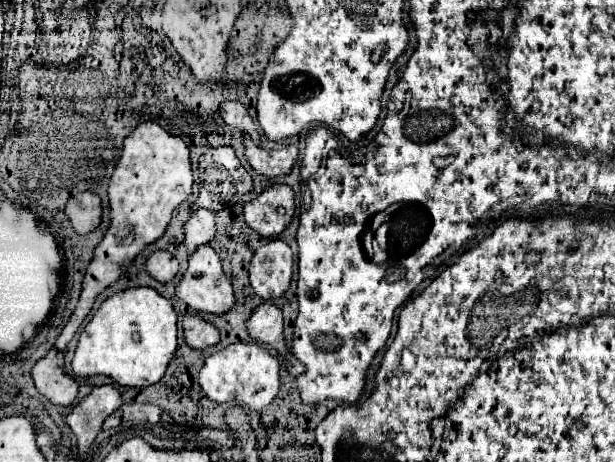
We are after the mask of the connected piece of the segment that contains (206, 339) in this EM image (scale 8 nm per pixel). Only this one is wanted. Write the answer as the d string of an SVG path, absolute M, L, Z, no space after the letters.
M185 316L183 332L187 344L197 350L205 350L219 342L219 330L213 324L205 322L201 316Z

